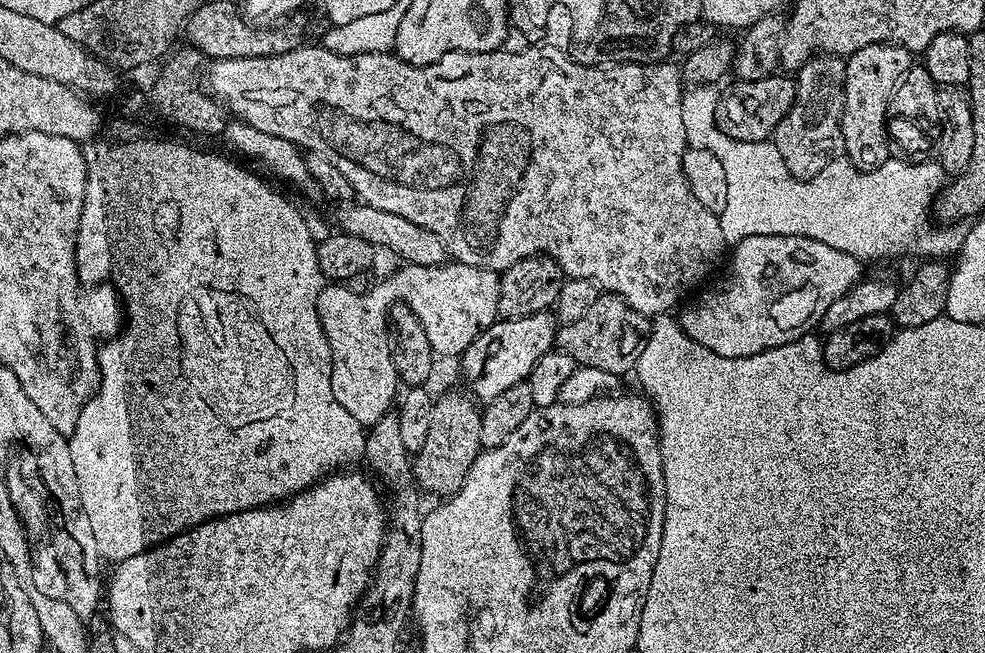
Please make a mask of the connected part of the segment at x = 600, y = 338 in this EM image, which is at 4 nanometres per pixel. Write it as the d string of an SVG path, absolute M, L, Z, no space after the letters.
M614 292L597 295L595 302L574 322L560 324L556 330L555 347L565 352L577 365L586 368L606 370L610 374L623 377L636 366L636 358L642 347L642 328L636 325L637 313L628 303Z

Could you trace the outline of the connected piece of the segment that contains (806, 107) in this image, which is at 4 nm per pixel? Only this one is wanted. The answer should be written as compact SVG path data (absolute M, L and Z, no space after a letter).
M825 55L807 60L795 73L796 95L788 113L782 122L778 122L774 143L778 154L782 154L782 162L786 162L786 170L790 170L796 180L809 180L822 174L828 163L841 155L844 147L840 125L844 105L844 66L843 59Z

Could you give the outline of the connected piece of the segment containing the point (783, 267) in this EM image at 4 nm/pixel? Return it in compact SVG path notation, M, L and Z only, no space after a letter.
M754 234L735 241L733 248L736 249L733 250L732 257L731 252L727 257L728 269L725 270L724 276L717 275L711 283L701 287L679 309L681 312L680 317L678 316L680 330L690 340L726 358L753 356L766 348L777 348L792 340L799 340L801 336L819 325L827 307L849 292L862 276L861 261L855 256L846 254L834 246L826 246L826 242L818 242L806 236Z

